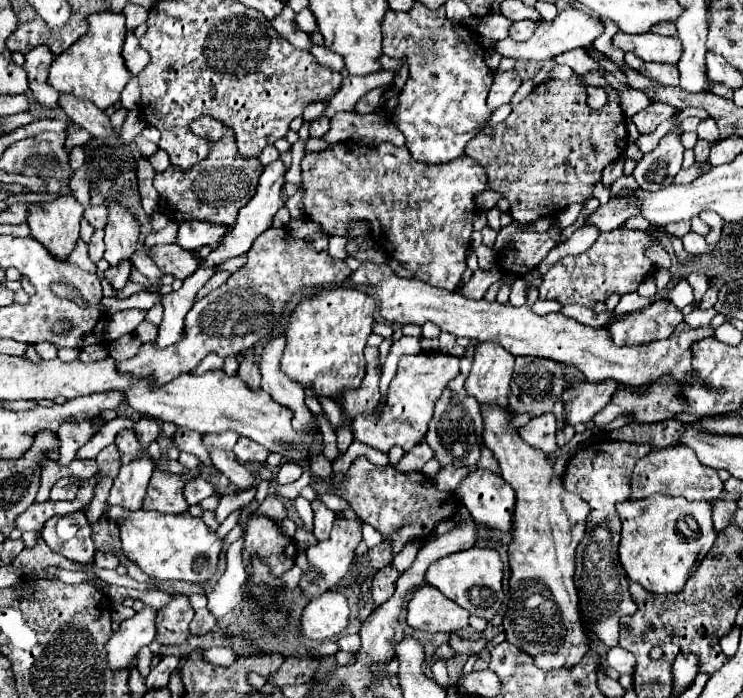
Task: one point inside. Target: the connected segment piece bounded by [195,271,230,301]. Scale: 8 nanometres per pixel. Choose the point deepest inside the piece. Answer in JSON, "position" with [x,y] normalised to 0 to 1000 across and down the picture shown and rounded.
{"position":[291,401]}

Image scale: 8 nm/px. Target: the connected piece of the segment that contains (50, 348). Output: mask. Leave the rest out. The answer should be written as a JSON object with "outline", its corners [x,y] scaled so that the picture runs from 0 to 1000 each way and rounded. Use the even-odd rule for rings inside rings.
{"outline":[[[59,489],[59,491],[51,491],[51,494],[48,494],[48,506],[51,506],[54,511],[59,511],[59,514],[73,514],[73,511],[78,511],[78,497]]]}

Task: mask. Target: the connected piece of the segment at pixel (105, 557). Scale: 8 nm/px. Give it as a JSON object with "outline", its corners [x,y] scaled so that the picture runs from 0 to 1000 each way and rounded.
{"outline":[[[129,789],[129,804],[127,807],[132,812],[137,812],[137,815],[156,815],[159,812],[159,801],[151,792],[135,792],[135,789]]]}

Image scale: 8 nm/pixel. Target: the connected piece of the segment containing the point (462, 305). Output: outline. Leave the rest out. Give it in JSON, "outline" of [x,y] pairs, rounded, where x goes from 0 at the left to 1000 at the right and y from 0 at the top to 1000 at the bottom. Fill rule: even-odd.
{"outline":[[[487,377],[482,388],[476,388],[474,403],[482,408],[498,408],[511,431],[511,451],[528,463],[528,466],[571,466],[584,463],[595,474],[603,474],[614,483],[630,483],[643,489],[659,489],[673,491],[684,506],[692,511],[697,509],[721,509],[735,511],[743,517],[756,520],[773,520],[791,546],[808,549],[813,543],[829,543],[834,552],[848,557],[869,554],[872,549],[888,543],[891,537],[904,537],[910,546],[926,549],[929,546],[929,494],[945,483],[958,483],[961,468],[972,466],[977,457],[972,451],[964,451],[953,468],[931,471],[926,463],[915,463],[910,474],[886,491],[872,491],[867,497],[829,497],[821,486],[821,477],[816,471],[799,471],[791,466],[783,466],[773,457],[764,457],[754,448],[738,448],[738,451],[721,451],[716,448],[713,437],[692,440],[686,434],[670,434],[670,431],[654,431],[654,428],[630,428],[622,420],[606,420],[592,411],[581,411],[576,405],[568,405],[563,400],[544,400],[536,397],[522,377],[506,380],[506,377]]]}

